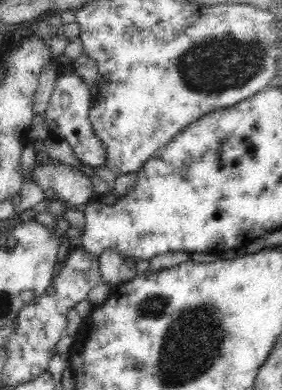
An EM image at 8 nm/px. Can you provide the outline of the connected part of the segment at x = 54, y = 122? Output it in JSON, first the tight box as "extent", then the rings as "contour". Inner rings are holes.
{"extent":[44,73,107,169],"contour":[[[66,73],[66,75],[57,77],[57,82],[53,87],[53,92],[44,114],[52,135],[68,141],[74,151],[74,155],[84,165],[90,165],[90,167],[97,169],[105,166],[107,153],[102,140],[94,133],[92,122],[89,118],[93,96],[93,91],[88,88],[77,73]]]}

